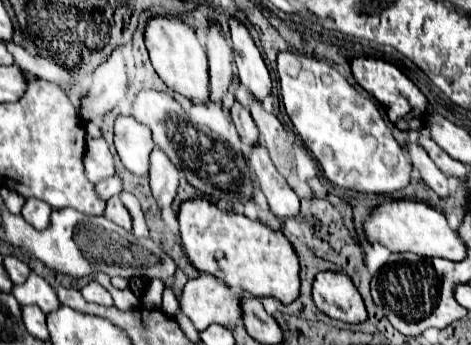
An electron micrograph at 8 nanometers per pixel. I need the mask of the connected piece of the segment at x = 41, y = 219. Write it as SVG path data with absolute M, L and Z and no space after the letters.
M29 198L29 200L25 200L25 206L23 206L21 214L23 214L23 218L25 218L33 228L43 230L43 228L47 228L47 224L49 224L51 210L53 210L53 208L47 206L47 204L43 204L43 200Z

